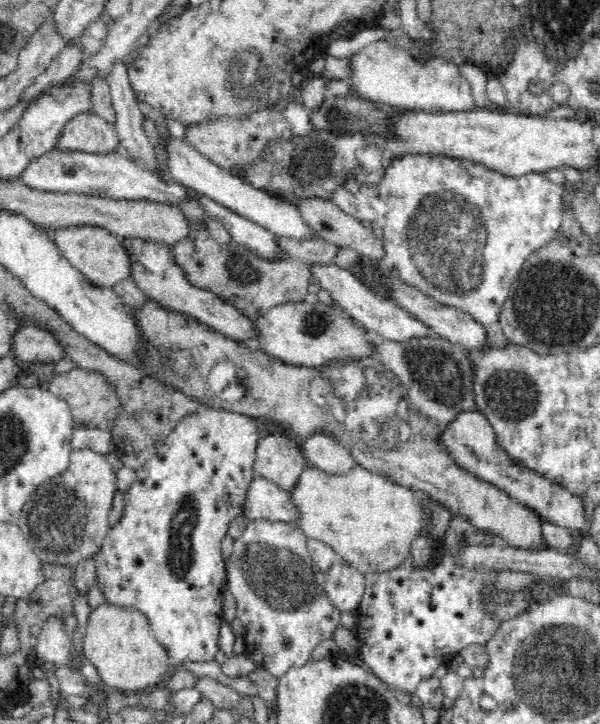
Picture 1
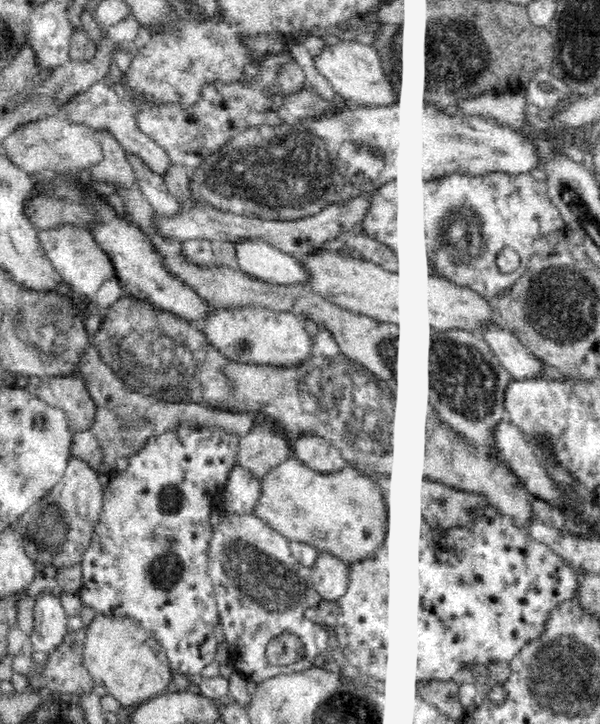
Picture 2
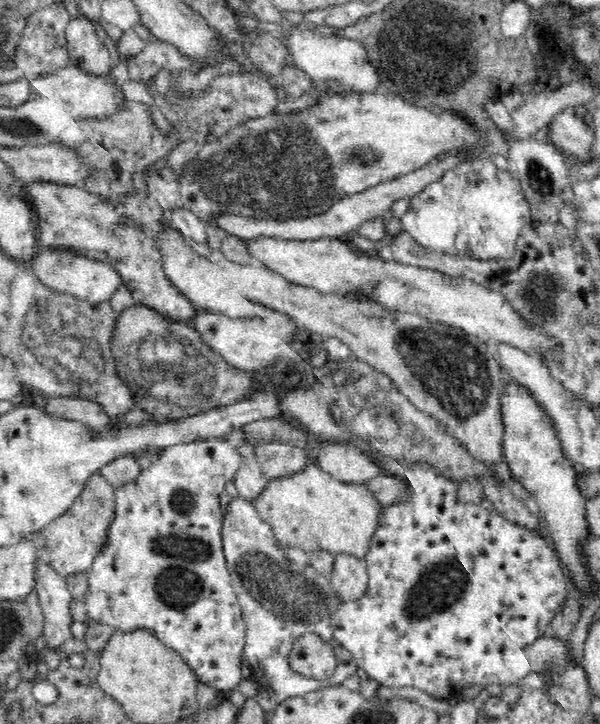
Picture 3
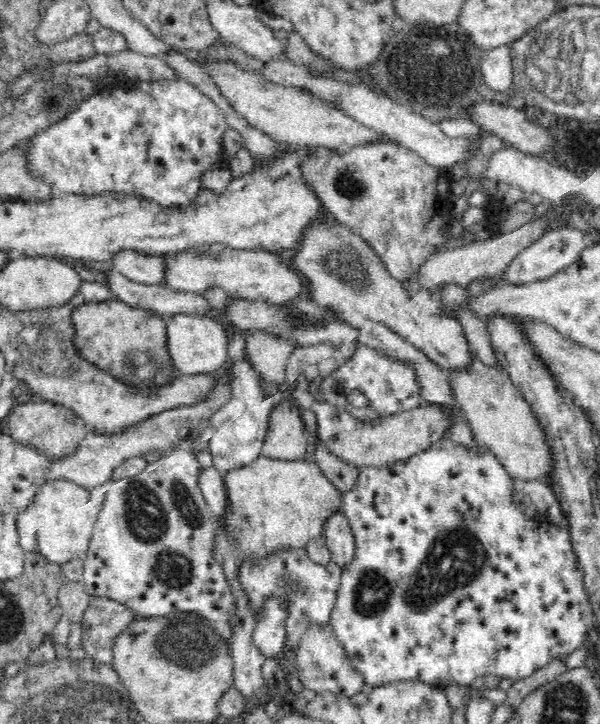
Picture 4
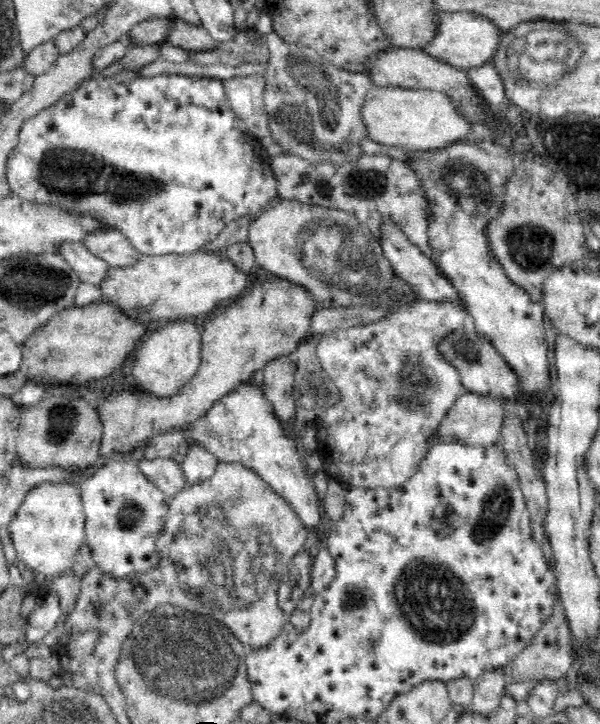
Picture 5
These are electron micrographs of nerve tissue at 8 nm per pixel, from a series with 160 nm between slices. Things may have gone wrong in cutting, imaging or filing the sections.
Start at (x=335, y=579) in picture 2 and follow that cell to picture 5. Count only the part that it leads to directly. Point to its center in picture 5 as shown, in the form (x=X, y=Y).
(x=241, y=428)

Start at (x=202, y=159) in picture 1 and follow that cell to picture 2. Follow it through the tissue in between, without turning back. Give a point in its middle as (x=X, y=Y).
(x=101, y=107)

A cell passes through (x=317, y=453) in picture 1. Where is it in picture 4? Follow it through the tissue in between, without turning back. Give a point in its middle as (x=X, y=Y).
(x=375, y=442)

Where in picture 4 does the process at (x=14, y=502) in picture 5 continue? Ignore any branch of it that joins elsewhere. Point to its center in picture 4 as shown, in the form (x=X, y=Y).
(x=175, y=432)

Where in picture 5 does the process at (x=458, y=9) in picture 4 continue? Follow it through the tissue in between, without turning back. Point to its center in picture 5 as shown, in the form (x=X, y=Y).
(x=411, y=17)

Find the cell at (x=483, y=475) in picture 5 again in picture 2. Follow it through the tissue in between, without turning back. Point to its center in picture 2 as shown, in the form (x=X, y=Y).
(x=462, y=597)

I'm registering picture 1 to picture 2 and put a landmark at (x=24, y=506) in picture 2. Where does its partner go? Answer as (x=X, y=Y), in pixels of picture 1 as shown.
(x=33, y=506)

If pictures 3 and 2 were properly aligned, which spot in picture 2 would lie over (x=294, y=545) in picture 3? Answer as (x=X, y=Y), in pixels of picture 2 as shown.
(x=273, y=536)

